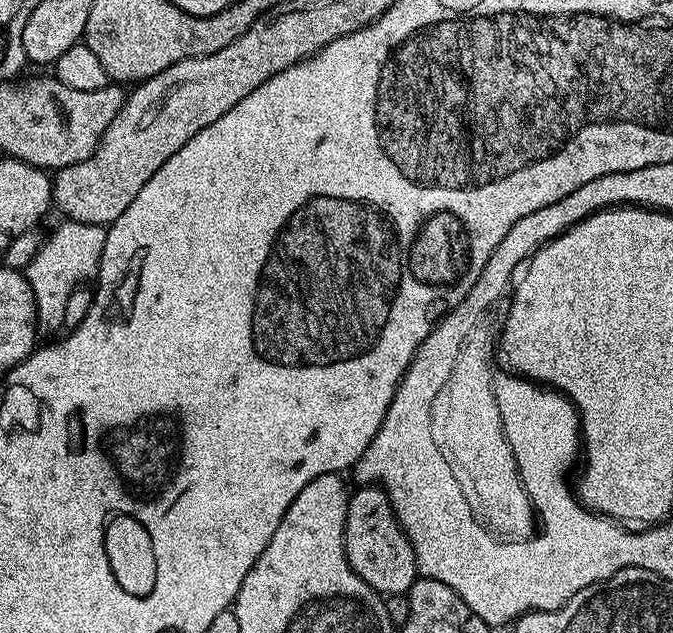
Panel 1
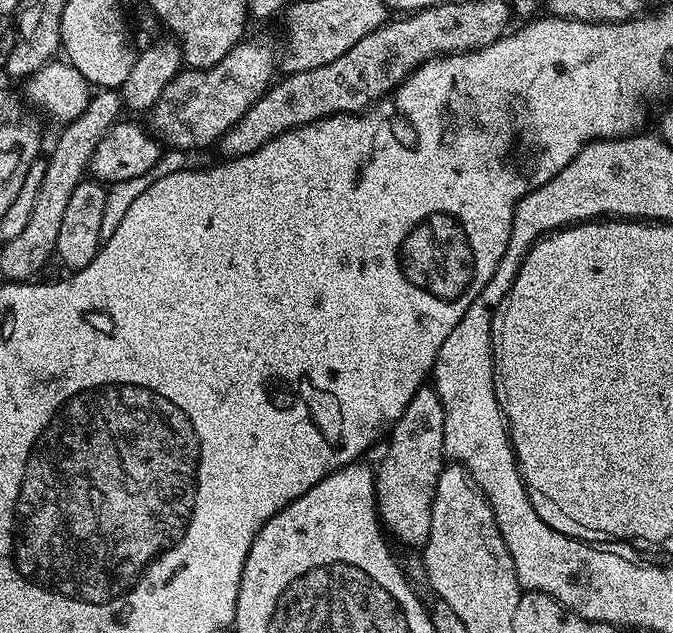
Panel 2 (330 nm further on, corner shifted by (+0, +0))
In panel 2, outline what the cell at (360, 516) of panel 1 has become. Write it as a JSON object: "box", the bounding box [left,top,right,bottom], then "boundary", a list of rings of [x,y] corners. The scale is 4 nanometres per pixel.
{"box":[375,386,446,550],"boundary":[[[425,386],[420,388],[414,394],[414,398],[410,398],[410,406],[406,406],[406,410],[402,410],[402,418],[398,418],[392,425],[388,438],[388,449],[385,450],[384,457],[380,460],[380,468],[378,464],[375,469],[378,519],[393,541],[395,541],[394,539],[401,540],[402,543],[409,544],[412,550],[420,550],[423,549],[430,534],[430,518],[434,506],[436,483],[440,477],[440,471],[446,466],[444,411],[435,387]]]}

